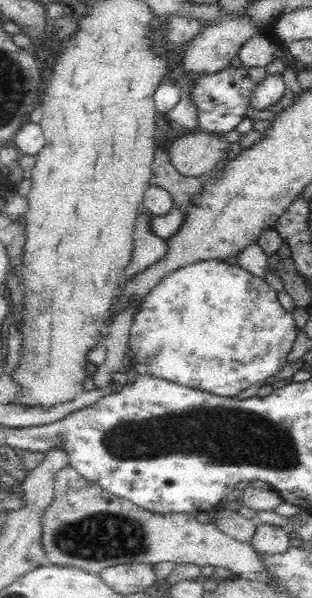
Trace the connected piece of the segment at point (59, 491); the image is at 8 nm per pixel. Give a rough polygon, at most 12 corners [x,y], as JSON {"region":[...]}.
{"region":[[72,465],[41,541],[54,565],[222,566],[266,580],[252,546],[195,513],[154,513]]}

